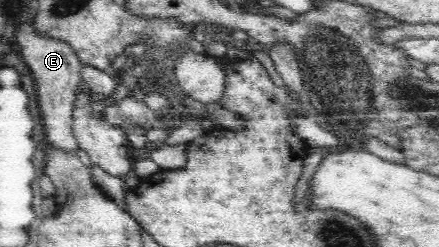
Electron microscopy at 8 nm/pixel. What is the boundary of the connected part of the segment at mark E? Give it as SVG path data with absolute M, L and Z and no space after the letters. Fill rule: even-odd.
M32 21L20 25L18 33L16 33L16 41L18 41L18 47L20 47L24 62L26 62L34 76L38 107L40 113L42 113L42 119L44 119L43 129L46 142L52 148L76 154L79 144L72 127L75 95L80 85L82 85L80 59L78 59L68 42L38 34L31 27Z

